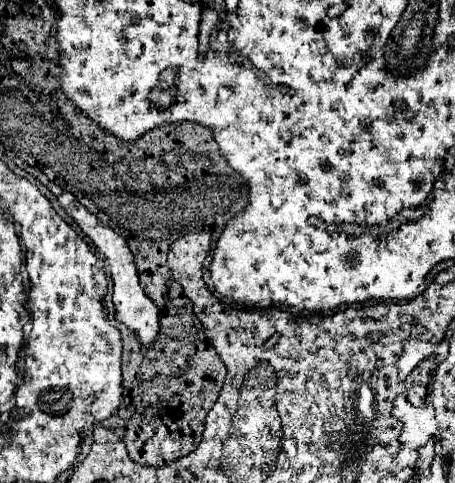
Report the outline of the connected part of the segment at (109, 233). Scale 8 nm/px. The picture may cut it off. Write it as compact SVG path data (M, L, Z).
M23 165L23 169L29 171L29 173L31 173L35 179L39 179L41 183L45 183L45 185L55 193L55 197L59 199L59 203L61 203L61 207L67 211L67 215L81 227L81 231L95 243L97 251L109 261L111 277L113 277L113 305L115 305L115 319L117 319L119 323L123 323L125 327L129 327L129 329L135 333L137 341L141 343L141 351L151 349L153 343L155 343L155 339L157 339L157 333L159 333L159 307L145 295L143 287L139 285L139 275L137 275L137 267L135 267L135 263L133 263L133 253L131 253L131 249L127 247L125 239L123 239L121 235L117 235L111 227L103 225L95 215L91 215L91 213L89 213L89 211L87 211L87 209L85 209L71 193L63 191L61 187L57 187L57 185L51 183L51 181L47 181L47 177L45 177L39 169L27 167L27 165Z

